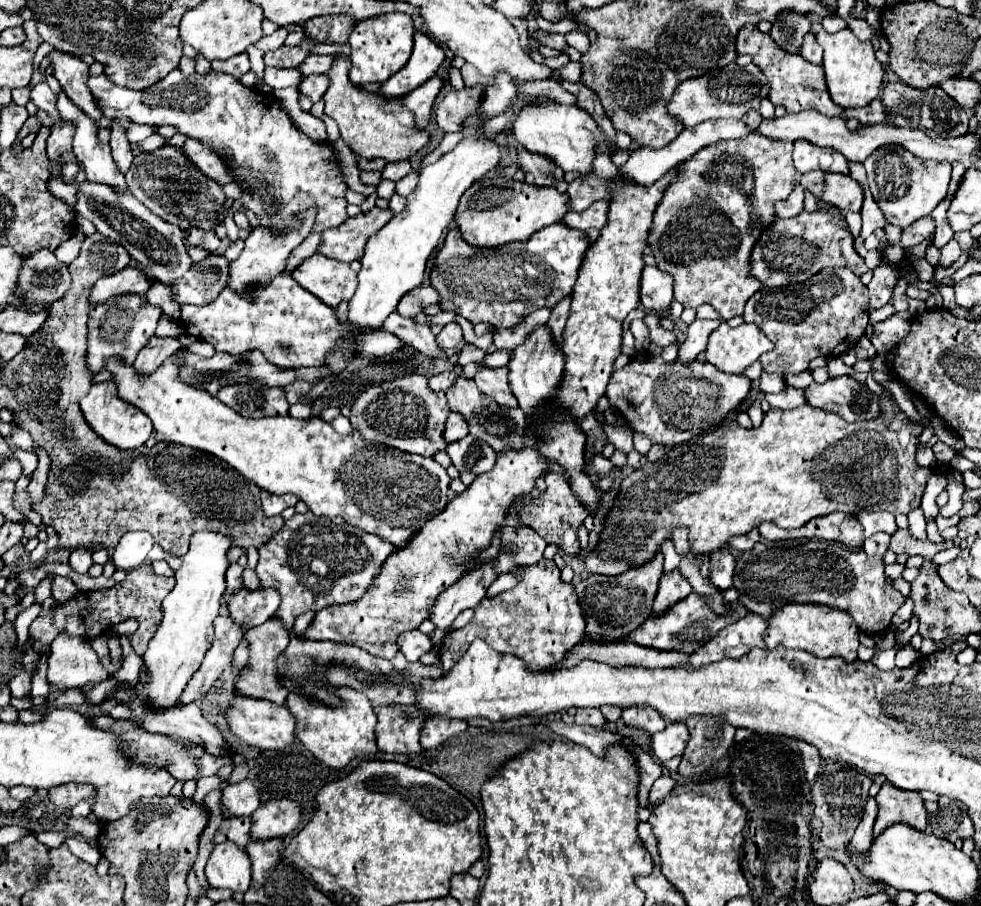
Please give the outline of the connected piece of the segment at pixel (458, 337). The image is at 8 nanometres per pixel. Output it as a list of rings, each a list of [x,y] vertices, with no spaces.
[[[455,322],[447,324],[447,326],[437,334],[437,344],[439,344],[439,348],[443,348],[445,352],[457,350],[457,348],[463,344],[463,332],[461,332],[459,324],[455,324]]]

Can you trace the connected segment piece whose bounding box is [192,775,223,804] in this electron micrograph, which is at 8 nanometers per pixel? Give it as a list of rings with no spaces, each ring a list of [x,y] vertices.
[[[217,775],[200,778],[197,782],[197,789],[192,797],[193,800],[200,804],[209,792],[219,788],[221,782],[223,780]]]

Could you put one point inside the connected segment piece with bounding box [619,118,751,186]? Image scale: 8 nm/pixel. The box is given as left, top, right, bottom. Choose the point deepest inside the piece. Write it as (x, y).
(644, 166)

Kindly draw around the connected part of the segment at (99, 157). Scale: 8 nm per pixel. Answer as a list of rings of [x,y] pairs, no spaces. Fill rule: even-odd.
[[[65,92],[57,94],[57,108],[63,120],[73,122],[75,138],[73,138],[73,154],[83,164],[89,182],[101,182],[109,186],[117,186],[117,190],[127,190],[125,176],[117,174],[117,166],[113,166],[111,148],[103,146],[97,138],[95,122],[85,116],[73,102],[69,102]]]

